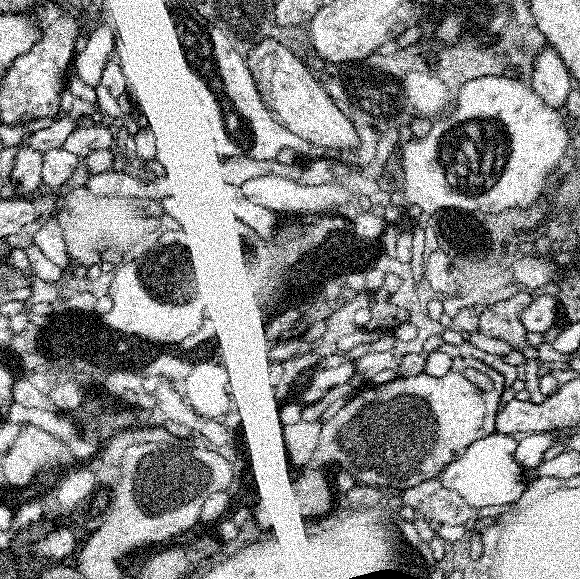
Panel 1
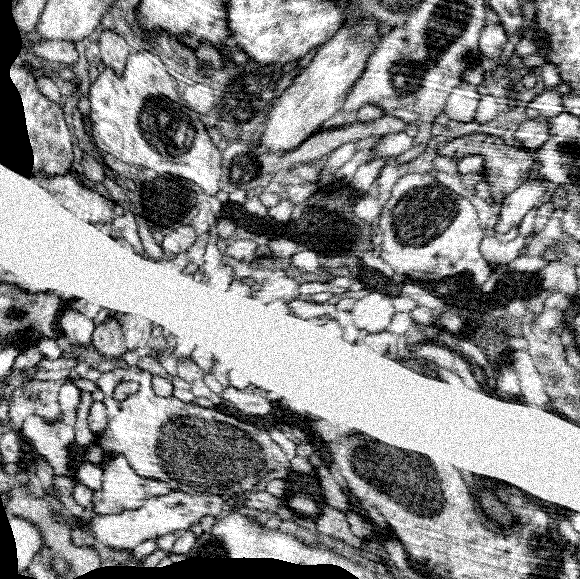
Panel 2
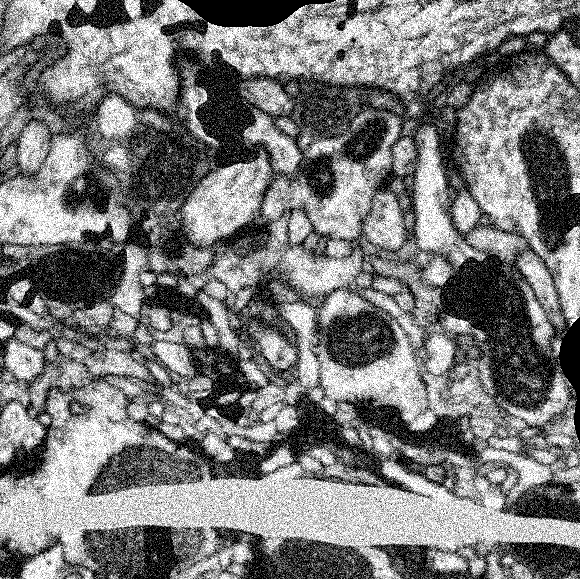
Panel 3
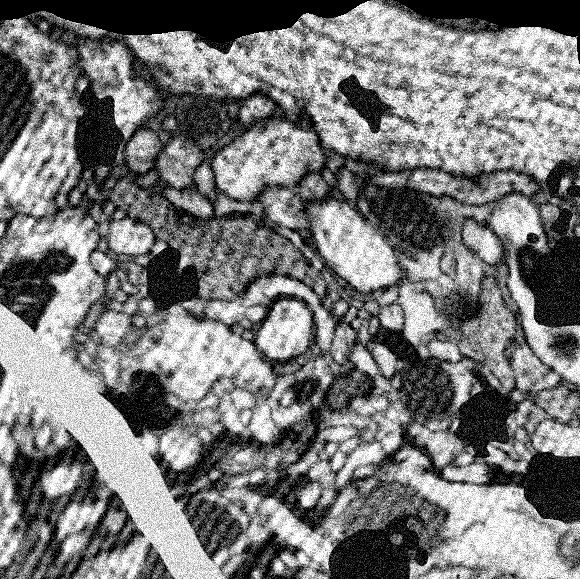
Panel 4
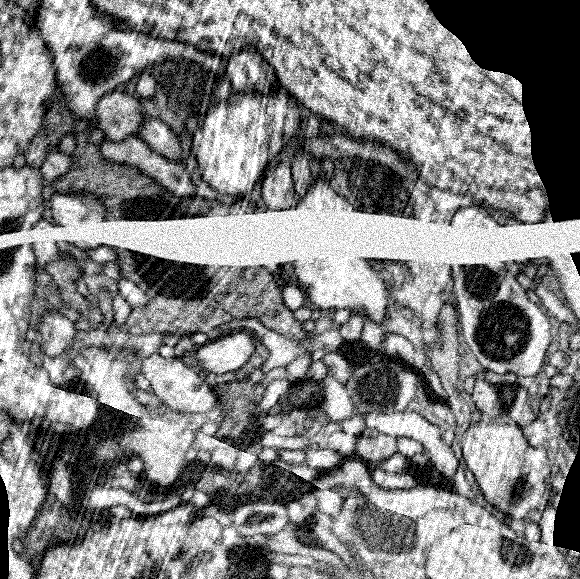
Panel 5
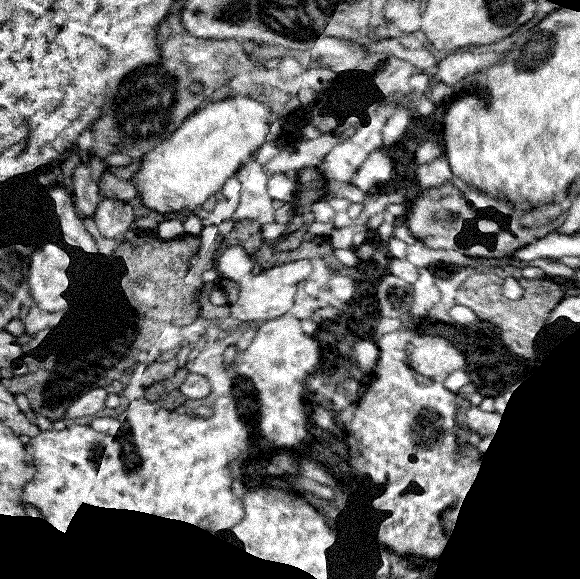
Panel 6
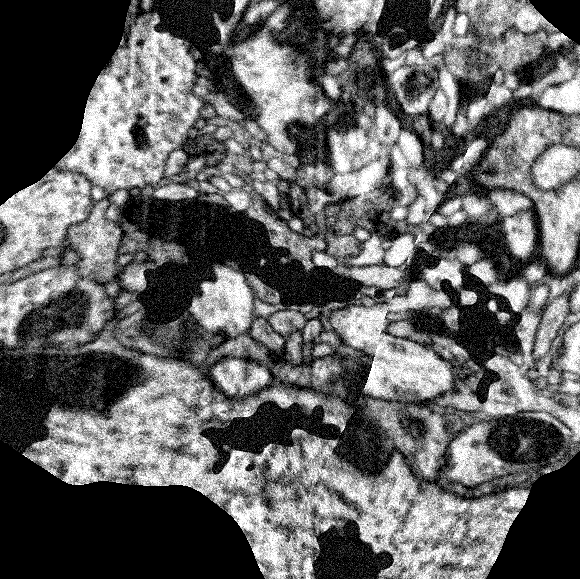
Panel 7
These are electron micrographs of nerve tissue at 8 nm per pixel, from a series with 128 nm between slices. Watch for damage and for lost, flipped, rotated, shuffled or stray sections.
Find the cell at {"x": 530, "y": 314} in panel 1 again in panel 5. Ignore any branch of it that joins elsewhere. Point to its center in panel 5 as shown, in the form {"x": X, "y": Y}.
{"x": 442, "y": 458}

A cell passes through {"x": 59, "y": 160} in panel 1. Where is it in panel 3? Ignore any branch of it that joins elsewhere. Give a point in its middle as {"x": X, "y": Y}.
{"x": 439, "y": 271}

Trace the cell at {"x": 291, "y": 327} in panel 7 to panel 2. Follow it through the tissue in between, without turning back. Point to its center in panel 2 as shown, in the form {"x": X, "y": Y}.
{"x": 397, "y": 75}

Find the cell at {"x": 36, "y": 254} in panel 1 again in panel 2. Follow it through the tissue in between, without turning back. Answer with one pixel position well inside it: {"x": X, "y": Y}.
{"x": 526, "y": 225}

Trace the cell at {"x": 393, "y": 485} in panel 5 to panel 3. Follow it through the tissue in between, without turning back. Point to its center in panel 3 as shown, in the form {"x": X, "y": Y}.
{"x": 13, "y": 426}

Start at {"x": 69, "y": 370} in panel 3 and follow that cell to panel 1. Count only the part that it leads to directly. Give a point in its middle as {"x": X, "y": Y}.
{"x": 504, "y": 323}

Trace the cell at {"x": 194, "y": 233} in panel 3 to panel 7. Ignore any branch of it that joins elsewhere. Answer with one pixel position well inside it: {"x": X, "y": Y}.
{"x": 386, "y": 363}

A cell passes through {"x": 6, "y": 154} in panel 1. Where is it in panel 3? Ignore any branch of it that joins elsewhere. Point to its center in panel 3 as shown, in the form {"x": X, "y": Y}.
{"x": 530, "y": 266}

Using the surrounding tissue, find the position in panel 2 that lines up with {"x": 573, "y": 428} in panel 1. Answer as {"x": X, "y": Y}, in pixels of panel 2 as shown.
{"x": 37, "y": 434}

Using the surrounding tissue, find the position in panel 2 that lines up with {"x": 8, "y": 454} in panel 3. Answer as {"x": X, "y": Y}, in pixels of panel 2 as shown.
{"x": 74, "y": 426}

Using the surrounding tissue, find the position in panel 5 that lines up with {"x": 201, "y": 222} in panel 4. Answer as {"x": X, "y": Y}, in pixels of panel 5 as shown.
{"x": 185, "y": 210}

